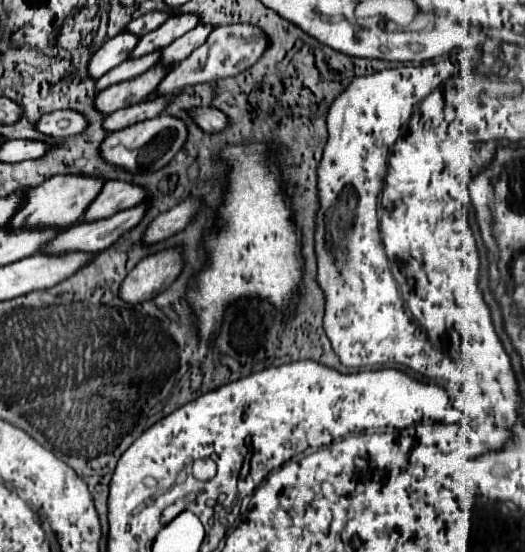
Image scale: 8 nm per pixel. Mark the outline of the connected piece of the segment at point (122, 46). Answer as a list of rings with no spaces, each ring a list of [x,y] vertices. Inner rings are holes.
[[[121,32],[115,38],[107,40],[91,58],[89,62],[89,74],[93,78],[101,78],[105,72],[109,72],[113,66],[121,64],[129,58],[129,52],[133,52],[133,44],[137,44],[141,36],[129,36],[129,32]]]

